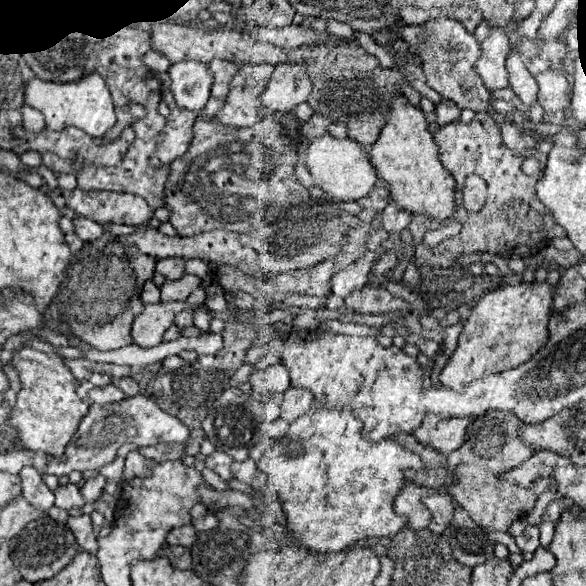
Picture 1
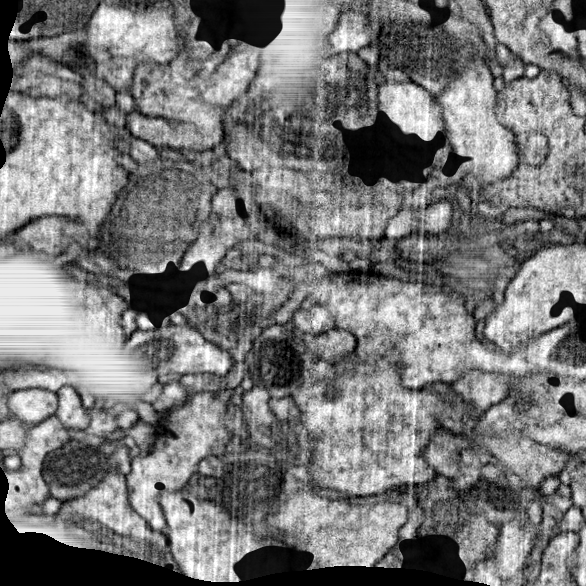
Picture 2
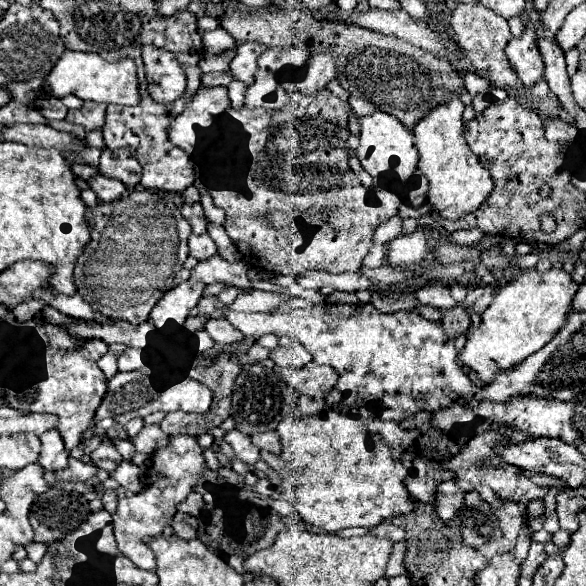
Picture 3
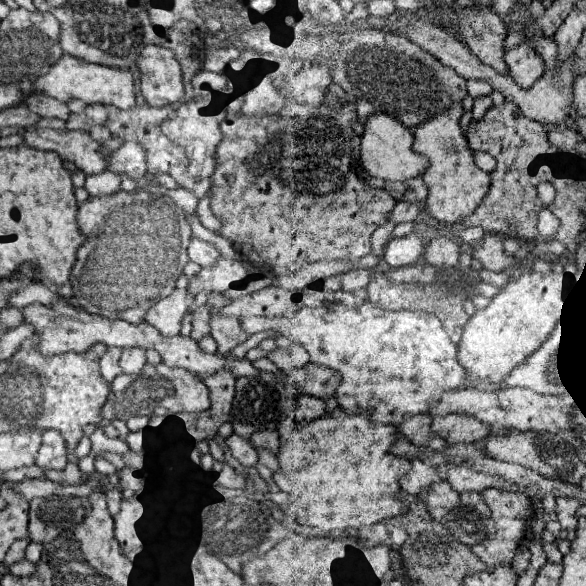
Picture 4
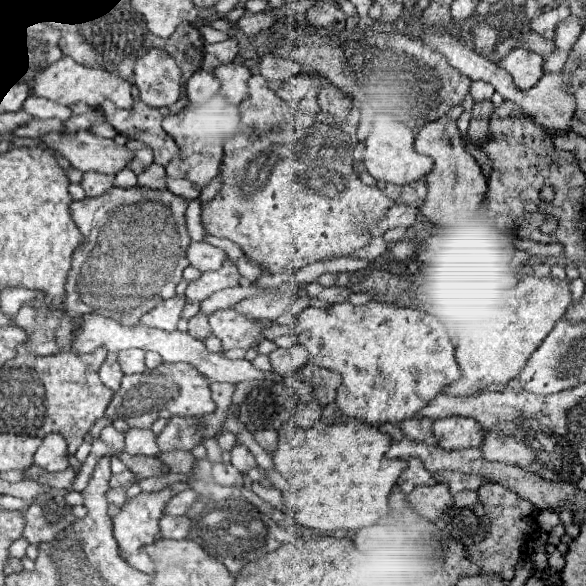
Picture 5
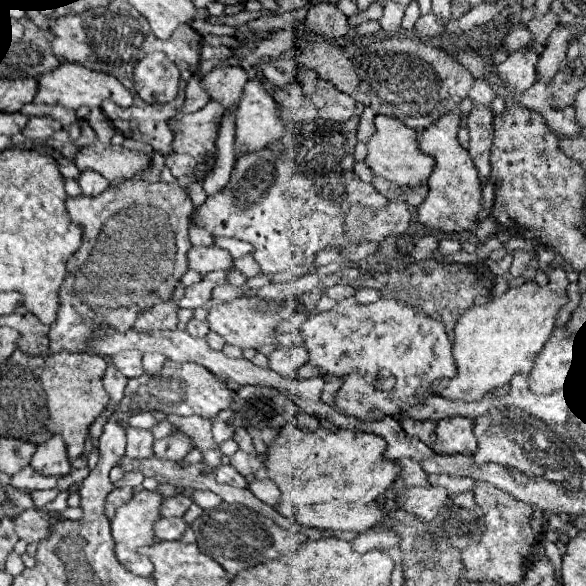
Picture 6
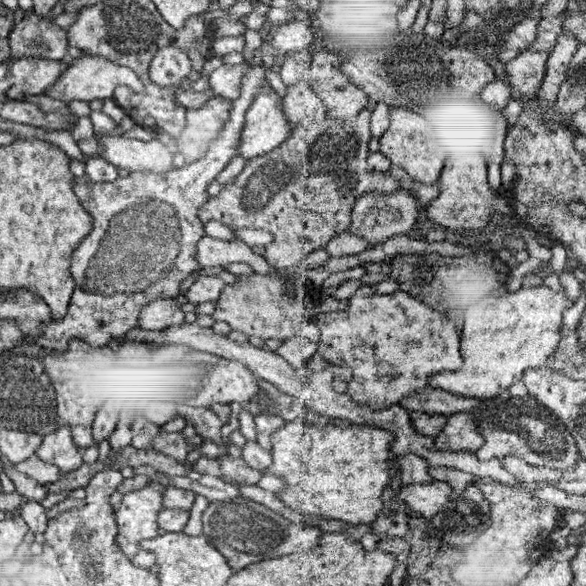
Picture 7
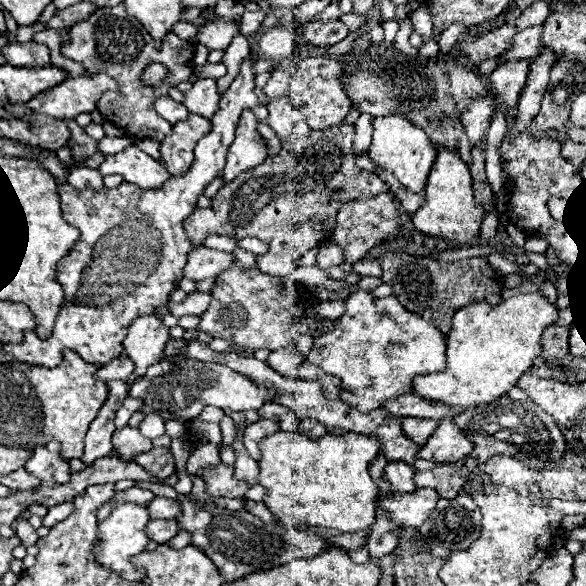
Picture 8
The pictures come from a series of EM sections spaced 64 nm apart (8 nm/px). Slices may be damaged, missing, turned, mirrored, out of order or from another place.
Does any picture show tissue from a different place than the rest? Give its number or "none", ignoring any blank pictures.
none

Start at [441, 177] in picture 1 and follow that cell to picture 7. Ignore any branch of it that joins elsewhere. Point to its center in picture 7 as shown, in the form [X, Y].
[465, 203]

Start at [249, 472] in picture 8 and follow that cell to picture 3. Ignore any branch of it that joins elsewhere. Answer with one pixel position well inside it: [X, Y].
[242, 444]

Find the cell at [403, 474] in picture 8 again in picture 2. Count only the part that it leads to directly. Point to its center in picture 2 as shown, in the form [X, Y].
[443, 454]

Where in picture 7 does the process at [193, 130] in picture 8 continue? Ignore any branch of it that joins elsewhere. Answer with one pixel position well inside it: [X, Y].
[203, 125]

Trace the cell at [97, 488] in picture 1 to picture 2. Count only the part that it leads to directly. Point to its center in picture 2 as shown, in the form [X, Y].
[129, 420]

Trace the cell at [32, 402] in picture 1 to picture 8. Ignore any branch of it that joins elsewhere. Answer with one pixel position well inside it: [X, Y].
[24, 405]

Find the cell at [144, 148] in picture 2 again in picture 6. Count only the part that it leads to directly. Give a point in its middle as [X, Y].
[92, 184]

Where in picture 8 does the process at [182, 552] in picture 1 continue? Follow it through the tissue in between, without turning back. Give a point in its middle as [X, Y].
[162, 531]

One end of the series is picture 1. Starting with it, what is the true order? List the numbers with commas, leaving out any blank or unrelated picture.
1, 2, 3, 4, 5, 6, 7, 8

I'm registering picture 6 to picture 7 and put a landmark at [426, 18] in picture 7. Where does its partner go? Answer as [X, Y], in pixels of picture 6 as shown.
[411, 25]

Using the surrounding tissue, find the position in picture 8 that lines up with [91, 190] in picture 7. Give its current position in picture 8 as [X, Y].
[79, 201]

